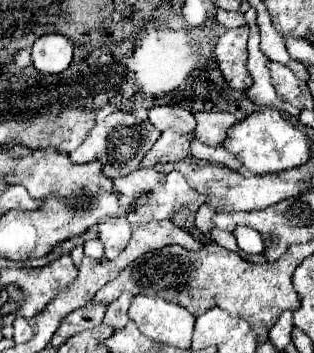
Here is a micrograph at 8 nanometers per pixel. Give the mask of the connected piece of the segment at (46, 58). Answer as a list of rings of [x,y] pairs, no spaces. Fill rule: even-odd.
[[[46,34],[32,44],[32,60],[40,72],[58,74],[70,66],[72,50],[74,44],[70,38],[62,34]]]

